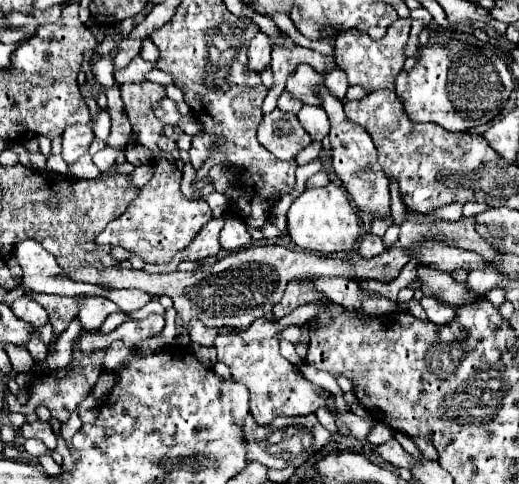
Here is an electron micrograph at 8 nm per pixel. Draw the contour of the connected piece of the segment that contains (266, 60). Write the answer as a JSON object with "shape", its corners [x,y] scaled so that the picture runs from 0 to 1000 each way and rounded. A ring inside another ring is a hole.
{"shape":[[[497,64],[478,97],[478,138],[486,147],[501,151],[505,143],[513,143],[520,134],[520,110],[524,110],[524,89],[520,89],[516,72]]]}

